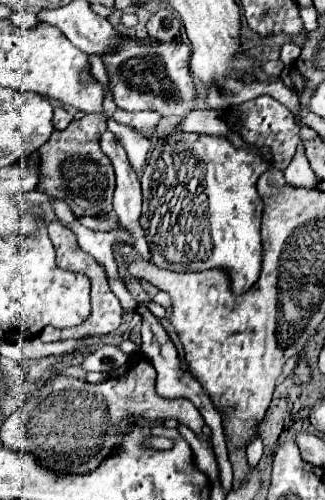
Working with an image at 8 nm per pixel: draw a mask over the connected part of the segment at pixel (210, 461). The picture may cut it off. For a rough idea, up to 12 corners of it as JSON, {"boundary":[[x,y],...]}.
{"boundary":[[177,426],[189,442],[195,464],[209,476],[219,480],[217,456],[209,442],[201,440],[193,430]]}

